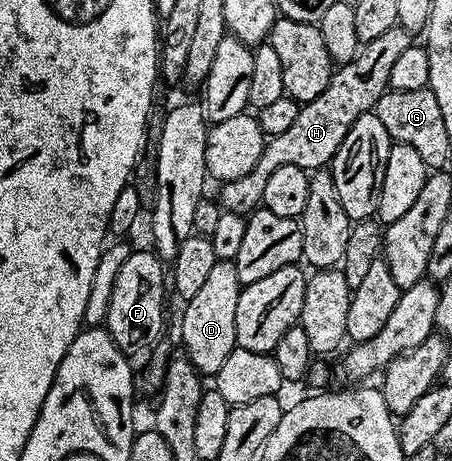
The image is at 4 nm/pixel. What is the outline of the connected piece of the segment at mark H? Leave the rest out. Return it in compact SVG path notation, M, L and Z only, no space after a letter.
M396 26L387 29L383 37L375 37L375 41L364 44L355 58L349 63L340 64L329 79L327 89L319 93L307 104L304 104L295 117L291 129L272 136L266 142L263 153L251 169L251 173L243 173L243 177L235 177L220 189L219 202L224 210L248 216L262 206L263 189L275 169L283 169L283 165L295 165L310 173L332 164L339 145L343 145L343 137L359 121L361 115L370 114L376 108L379 97L390 90L391 69L395 61L409 47L414 46L415 39L410 31Z

